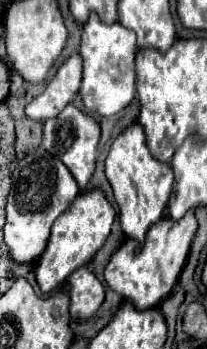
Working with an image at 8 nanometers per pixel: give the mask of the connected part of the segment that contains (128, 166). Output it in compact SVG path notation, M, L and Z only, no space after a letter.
M132 123L128 129L124 129L116 141L110 147L110 153L106 157L106 177L112 185L114 199L120 209L120 227L122 231L136 239L144 241L146 233L152 223L162 219L164 209L168 205L168 197L172 193L174 185L174 171L168 163L158 161L148 145L146 145L146 135L140 123Z

